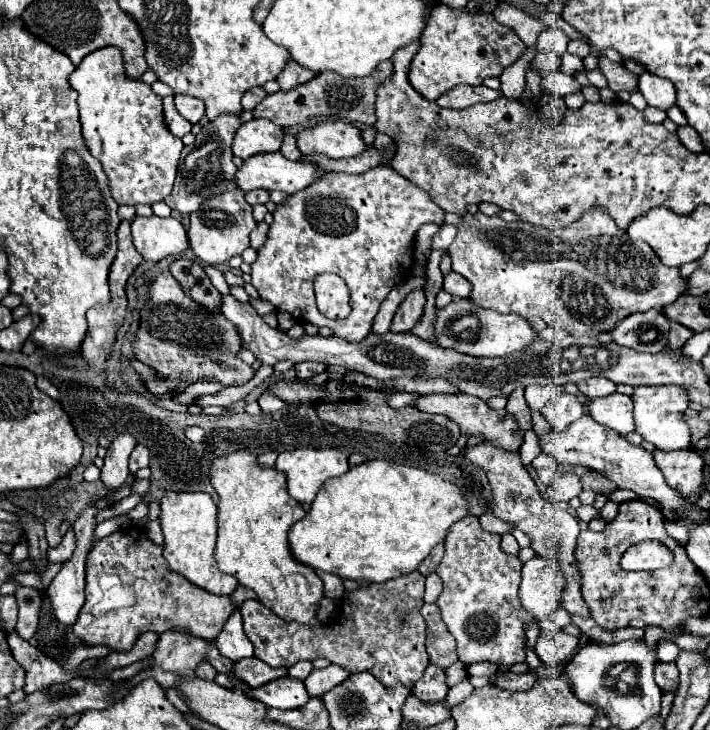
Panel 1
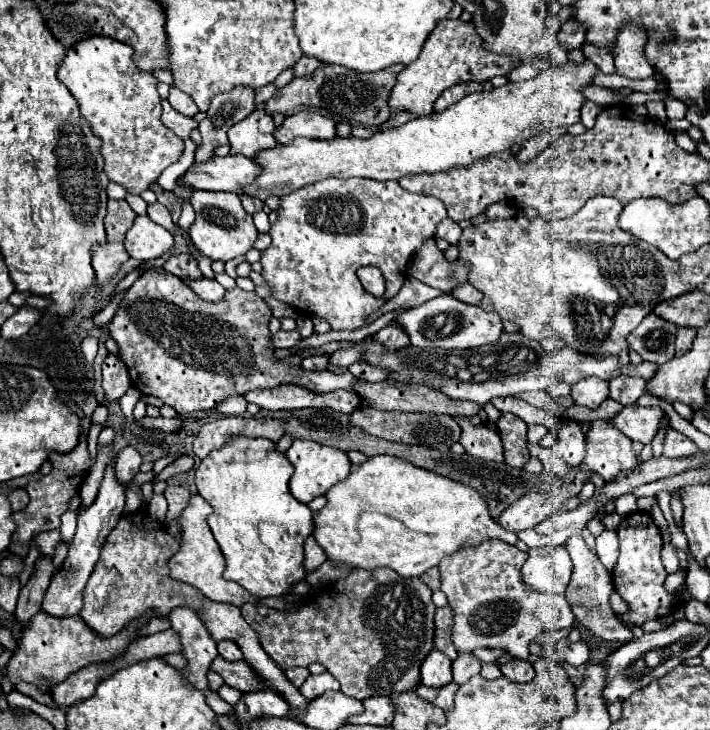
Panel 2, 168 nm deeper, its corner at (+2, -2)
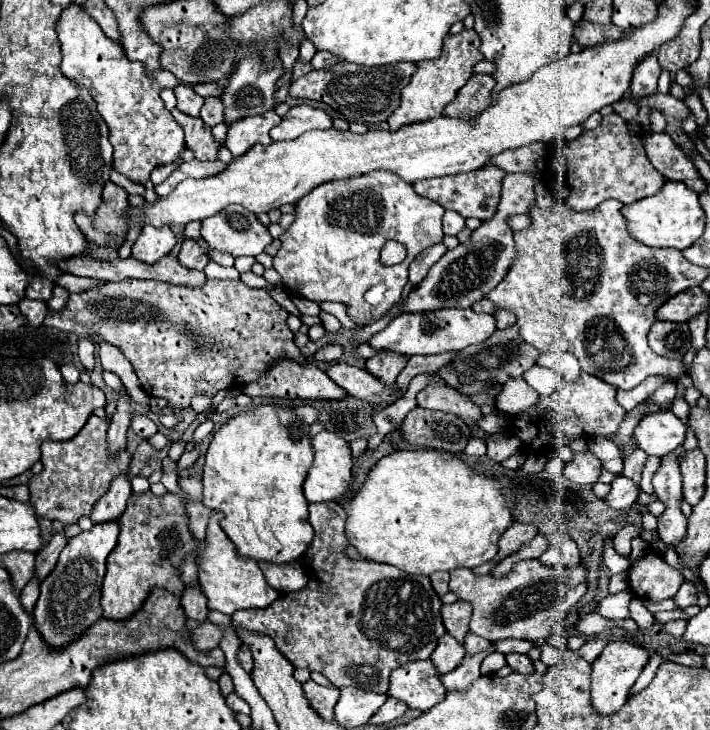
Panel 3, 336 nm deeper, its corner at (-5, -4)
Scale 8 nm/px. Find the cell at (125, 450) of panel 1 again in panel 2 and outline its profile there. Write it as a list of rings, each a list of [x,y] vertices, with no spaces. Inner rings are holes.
[[[113,464],[107,466],[105,470],[105,478],[103,484],[99,488],[99,494],[95,498],[95,502],[83,510],[79,514],[79,522],[77,522],[77,532],[73,536],[71,542],[67,542],[67,558],[61,564],[61,568],[57,572],[53,572],[49,588],[45,592],[41,610],[55,616],[55,618],[67,618],[67,616],[75,616],[81,612],[83,608],[83,588],[95,568],[95,562],[99,560],[99,552],[105,544],[107,534],[113,530],[113,526],[117,526],[121,514],[123,514],[123,506],[125,506],[125,488],[123,484],[117,482],[115,472],[113,472]]]

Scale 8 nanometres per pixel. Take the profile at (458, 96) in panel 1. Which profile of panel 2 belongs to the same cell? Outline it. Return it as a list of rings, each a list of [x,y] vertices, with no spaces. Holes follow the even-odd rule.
[[[465,82],[465,84],[457,84],[457,86],[451,86],[447,92],[441,94],[441,98],[435,102],[435,112],[441,112],[441,110],[447,110],[451,104],[459,102],[461,98],[465,98],[467,94],[475,92],[475,90],[487,90],[487,86],[491,86],[491,82]]]

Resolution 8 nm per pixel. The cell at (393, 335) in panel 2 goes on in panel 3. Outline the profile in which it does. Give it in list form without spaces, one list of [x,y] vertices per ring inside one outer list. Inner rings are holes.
[[[380,350],[376,352],[376,356],[372,356],[366,362],[366,370],[374,372],[374,376],[378,376],[380,380],[386,380],[386,384],[396,382],[396,376],[402,372],[402,368],[406,366],[408,356],[392,352],[392,350]]]

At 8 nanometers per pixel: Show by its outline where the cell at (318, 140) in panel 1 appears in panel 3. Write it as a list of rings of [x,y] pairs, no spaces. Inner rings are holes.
[[[300,104],[288,110],[282,122],[270,130],[270,136],[274,142],[294,140],[308,130],[328,130],[328,128],[332,128],[332,118],[326,112],[312,108],[308,104]]]

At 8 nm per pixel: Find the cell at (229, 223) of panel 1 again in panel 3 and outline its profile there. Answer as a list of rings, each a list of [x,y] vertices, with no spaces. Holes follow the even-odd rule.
[[[228,206],[202,220],[200,234],[212,250],[232,256],[258,256],[272,242],[268,228],[242,206]]]

